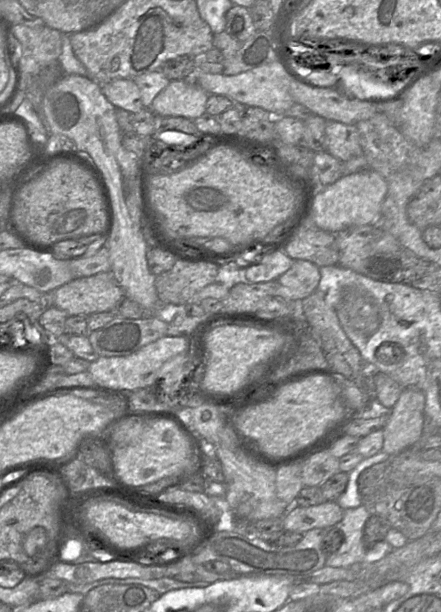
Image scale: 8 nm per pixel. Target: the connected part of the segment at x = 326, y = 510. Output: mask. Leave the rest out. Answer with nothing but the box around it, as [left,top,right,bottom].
[283,501,344,534]

